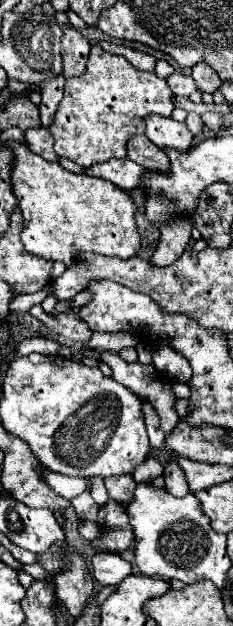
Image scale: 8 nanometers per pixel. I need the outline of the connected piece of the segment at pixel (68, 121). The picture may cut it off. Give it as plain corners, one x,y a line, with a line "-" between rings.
92,46
86,72
76,78
66,78
64,86
64,98
58,104
58,110
52,118
52,124
48,130
54,136
54,150
60,158
68,158
80,166
94,166
100,162
108,162
110,158
126,158
126,144
132,136
144,134
144,118
150,114
158,114
164,118
170,118
174,110
172,102
172,90
168,88
168,82
158,78
154,72
142,72
136,70
124,56
108,54
98,46

